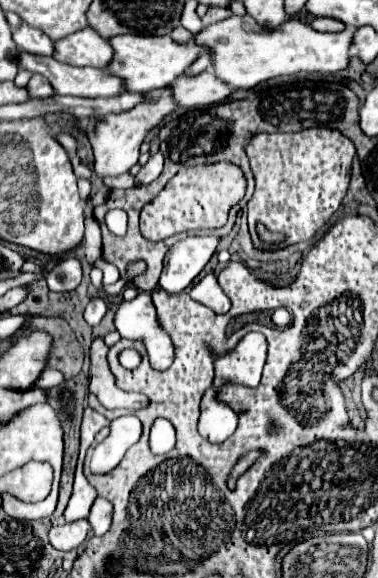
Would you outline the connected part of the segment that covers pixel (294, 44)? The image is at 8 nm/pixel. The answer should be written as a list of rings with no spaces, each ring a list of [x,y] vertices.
[[[231,16],[217,24],[207,26],[195,36],[195,42],[213,50],[215,74],[231,84],[235,90],[253,88],[259,82],[291,76],[297,72],[339,72],[349,66],[353,30],[325,34],[309,28],[307,22],[289,20],[275,30],[261,28],[253,16]]]

